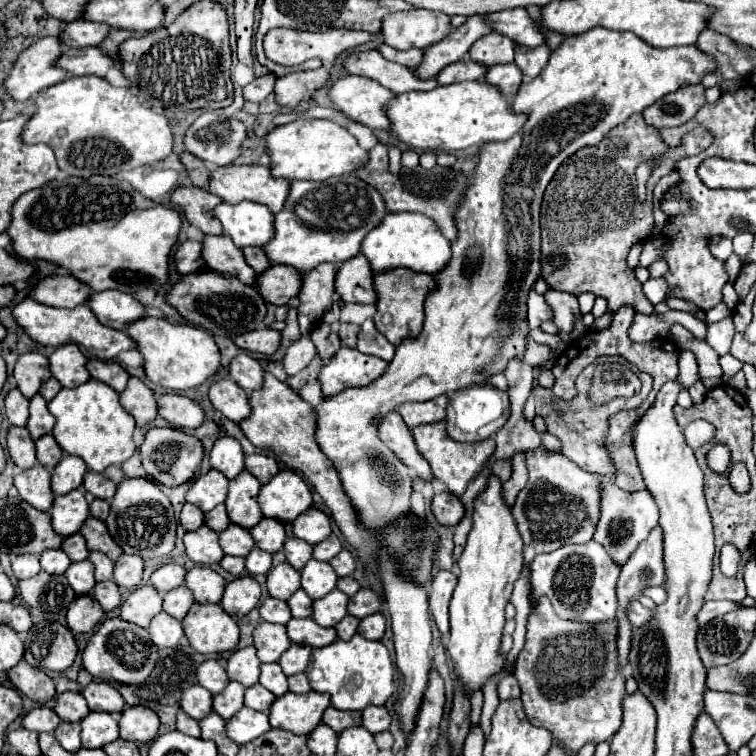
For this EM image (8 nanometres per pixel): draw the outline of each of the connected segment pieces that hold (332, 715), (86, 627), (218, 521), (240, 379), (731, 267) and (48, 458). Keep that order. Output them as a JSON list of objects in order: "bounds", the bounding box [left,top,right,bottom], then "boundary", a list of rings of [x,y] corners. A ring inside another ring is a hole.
[{"bounds":[322,706,362,732],"boundary":[[[328,706],[328,710],[324,712],[324,718],[322,718],[324,724],[328,724],[334,732],[342,732],[350,726],[360,726],[362,724],[362,714],[360,712],[342,712],[334,706]]]},{"bounds":[66,596,104,632],"boundary":[[[78,596],[76,602],[72,602],[72,606],[68,608],[66,620],[68,620],[68,628],[72,632],[90,632],[96,628],[96,624],[102,620],[104,612],[100,608],[100,604],[96,602],[96,598],[92,596]]]},{"bounds":[206,504,230,532],"boundary":[[[220,504],[220,506],[216,506],[214,510],[206,512],[206,524],[208,524],[212,530],[216,530],[216,532],[226,530],[228,524],[230,524],[230,518],[228,518],[228,514],[226,514],[226,506]]]},{"bounds":[228,354,264,392],"boundary":[[[240,354],[240,356],[232,358],[230,364],[228,364],[228,372],[230,372],[232,380],[240,388],[244,388],[246,392],[262,386],[262,374],[264,374],[264,370],[262,370],[260,362],[256,358],[252,358],[252,356]]]},{"bounds":[726,254,742,282],"boundary":[[[732,254],[732,256],[726,260],[726,270],[728,270],[728,280],[730,280],[730,282],[734,282],[734,280],[736,280],[736,276],[738,276],[738,272],[740,272],[740,268],[742,268],[740,258],[738,258],[736,254]]]},{"bounds":[36,434,64,470],"boundary":[[[46,434],[46,436],[42,436],[42,438],[36,440],[36,456],[38,456],[38,462],[44,464],[50,470],[60,462],[62,452],[64,450],[60,450],[60,446],[52,438],[52,434]]]}]

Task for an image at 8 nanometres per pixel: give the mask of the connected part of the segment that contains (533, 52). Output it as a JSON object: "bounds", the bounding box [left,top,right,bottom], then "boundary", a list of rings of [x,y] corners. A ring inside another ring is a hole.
{"bounds":[514,44,550,78],"boundary":[[[516,44],[514,48],[514,64],[522,70],[526,78],[536,78],[544,68],[544,64],[548,62],[548,58],[550,58],[550,48],[546,44],[538,48],[524,48]]]}

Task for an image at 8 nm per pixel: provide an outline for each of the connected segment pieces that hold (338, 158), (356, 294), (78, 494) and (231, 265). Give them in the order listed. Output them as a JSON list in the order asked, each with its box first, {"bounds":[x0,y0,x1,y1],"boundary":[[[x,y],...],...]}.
[{"bounds":[266,120,368,180],"boundary":[[[296,120],[276,126],[266,134],[266,150],[270,156],[270,174],[284,180],[328,180],[332,176],[352,174],[368,162],[368,152],[362,150],[356,138],[342,126],[330,120]]]},{"bounds":[334,254,376,304],"boundary":[[[358,254],[356,258],[350,258],[338,268],[334,288],[344,302],[356,302],[356,304],[376,302],[374,272],[362,254]]]},{"bounds":[50,490,90,538],"boundary":[[[72,490],[70,494],[56,496],[50,516],[52,516],[52,526],[60,536],[66,538],[76,534],[90,516],[84,490]]]},{"bounds":[202,236,256,286],"boundary":[[[204,236],[202,258],[212,272],[236,276],[240,282],[254,286],[256,272],[244,262],[242,250],[228,236]]]}]

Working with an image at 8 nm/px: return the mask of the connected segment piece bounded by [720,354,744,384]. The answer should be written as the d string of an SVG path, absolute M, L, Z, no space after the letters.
M724 354L724 356L720 356L720 366L722 366L722 370L724 370L722 380L728 384L728 382L734 378L734 374L742 370L744 364L742 364L738 358L734 358L732 354Z

